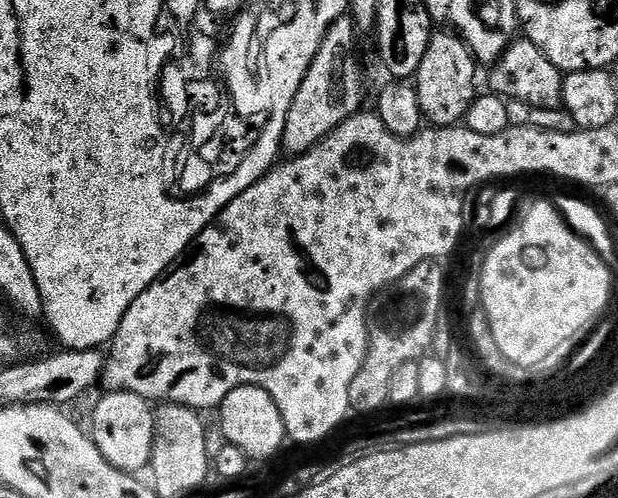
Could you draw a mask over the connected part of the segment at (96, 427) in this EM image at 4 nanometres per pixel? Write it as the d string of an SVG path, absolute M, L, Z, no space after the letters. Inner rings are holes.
M109 391L96 404L92 412L90 435L96 449L106 462L120 472L139 473L139 468L147 469L151 459L152 439L155 436L154 408L141 396L129 392Z

